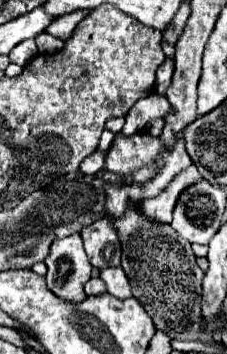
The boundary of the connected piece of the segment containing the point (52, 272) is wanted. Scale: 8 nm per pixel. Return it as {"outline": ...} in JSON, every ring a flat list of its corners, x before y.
{"outline":[[75,232,67,238,57,238,51,244,51,252,45,258,47,286,61,298,83,300,83,286,91,278,91,264,81,244,81,234]]}

